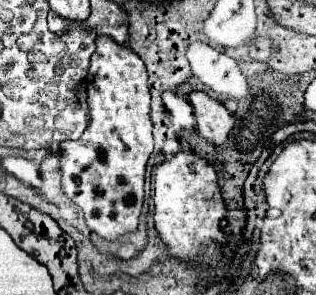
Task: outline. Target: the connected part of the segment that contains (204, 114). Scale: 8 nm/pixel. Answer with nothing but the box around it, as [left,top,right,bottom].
[189,91,233,147]

